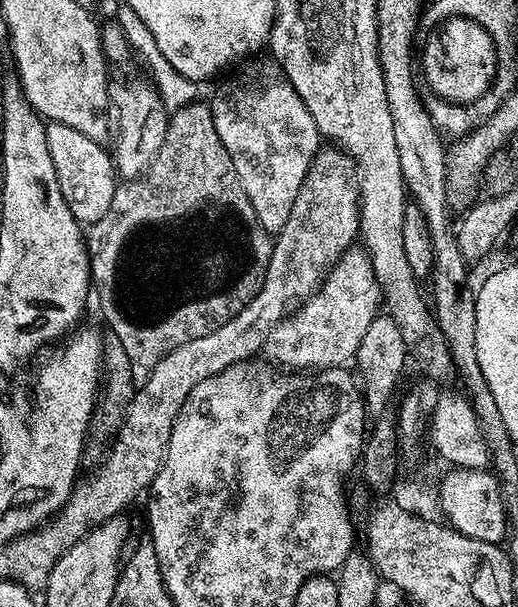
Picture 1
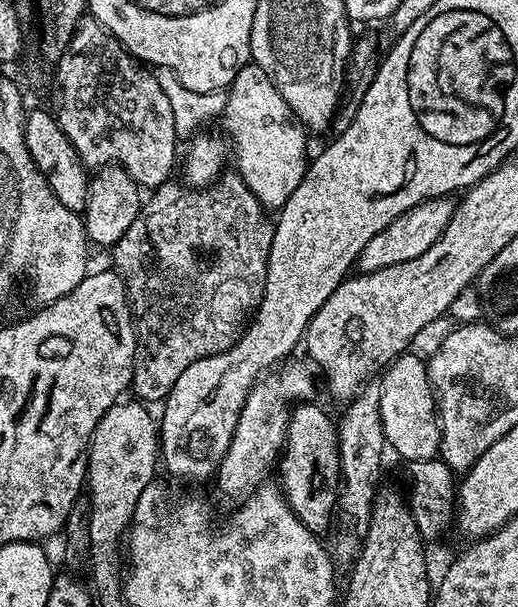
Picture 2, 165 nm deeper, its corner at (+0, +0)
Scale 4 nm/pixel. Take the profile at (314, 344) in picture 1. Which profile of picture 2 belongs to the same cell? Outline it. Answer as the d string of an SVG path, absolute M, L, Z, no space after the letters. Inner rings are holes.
M281 363L275 370L267 373L259 384L253 386L252 393L246 398L246 406L242 406L242 414L238 414L238 426L230 442L230 450L226 450L214 477L217 490L228 500L247 500L269 479L268 471L271 468L273 471L288 434L288 417L294 402L313 399L309 365L292 363Z

